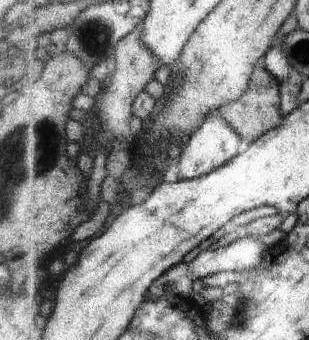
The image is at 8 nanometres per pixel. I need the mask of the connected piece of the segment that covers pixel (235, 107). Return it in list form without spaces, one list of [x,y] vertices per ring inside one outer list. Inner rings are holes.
[[[260,61],[260,65],[256,67],[256,73],[252,77],[252,89],[248,91],[248,95],[236,103],[224,105],[224,109],[222,109],[222,115],[226,117],[226,121],[232,121],[234,129],[238,131],[246,145],[248,145],[248,141],[253,144],[259,140],[258,137],[261,138],[264,133],[268,133],[272,129],[278,129],[285,122],[280,80],[266,67],[266,61]]]

